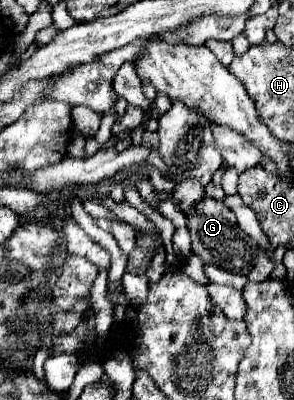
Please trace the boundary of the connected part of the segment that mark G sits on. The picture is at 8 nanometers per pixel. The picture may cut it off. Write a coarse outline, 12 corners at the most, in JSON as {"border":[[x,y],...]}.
{"border":[[212,197],[188,215],[192,253],[246,277],[258,245]]}

